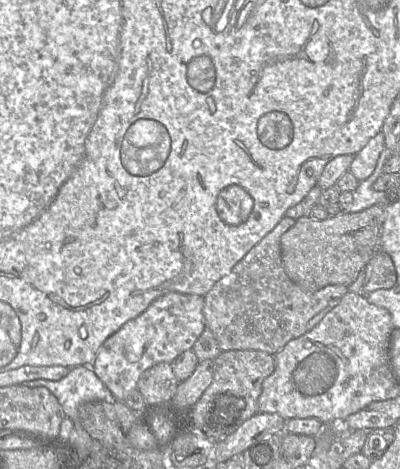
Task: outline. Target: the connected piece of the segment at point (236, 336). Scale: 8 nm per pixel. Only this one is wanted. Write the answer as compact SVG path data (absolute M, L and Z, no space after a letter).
M284 216L204 296L204 325L213 333L221 352L259 350L276 355L290 340L308 331L311 318L329 303L334 306L348 292L345 285L328 285L310 292L289 278L282 263L280 240L295 222L295 219Z

